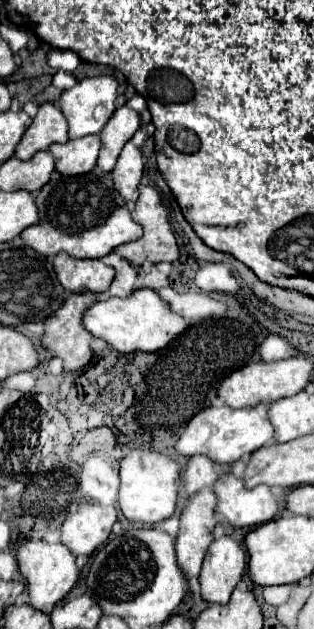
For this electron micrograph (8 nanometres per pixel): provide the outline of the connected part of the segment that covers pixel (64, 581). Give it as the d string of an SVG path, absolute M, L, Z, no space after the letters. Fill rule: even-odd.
M32 539L32 541L22 543L16 557L18 557L20 573L26 579L26 587L30 593L30 605L44 613L50 613L54 605L62 601L72 591L72 587L78 583L80 569L76 565L76 555L64 543L44 543L44 541Z

